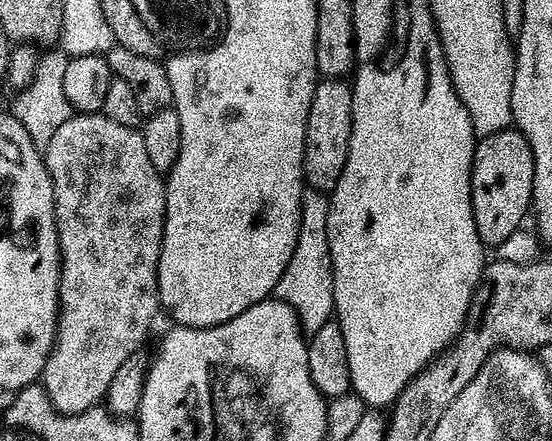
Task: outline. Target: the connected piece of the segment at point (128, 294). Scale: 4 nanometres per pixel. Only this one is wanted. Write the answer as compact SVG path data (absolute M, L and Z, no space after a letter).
M97 112L72 114L68 120L57 126L53 138L49 138L49 146L42 153L43 163L47 166L47 173L53 182L53 202L55 203L55 229L59 239L59 321L55 327L55 345L51 348L49 358L43 367L41 386L47 392L49 402L59 412L66 416L88 412L96 407L106 397L109 382L113 382L117 369L125 358L144 346L143 339L155 320L155 315L161 312L159 303L159 255L163 249L163 227L165 226L165 206L167 205L167 189L164 177L155 169L153 162L149 162L149 153L145 151L143 134L139 128L121 126L113 122L113 118Z

